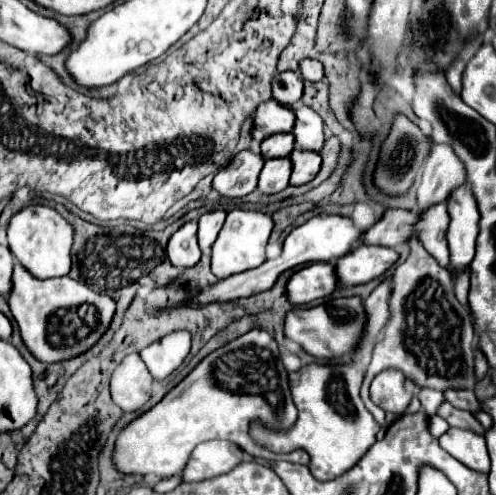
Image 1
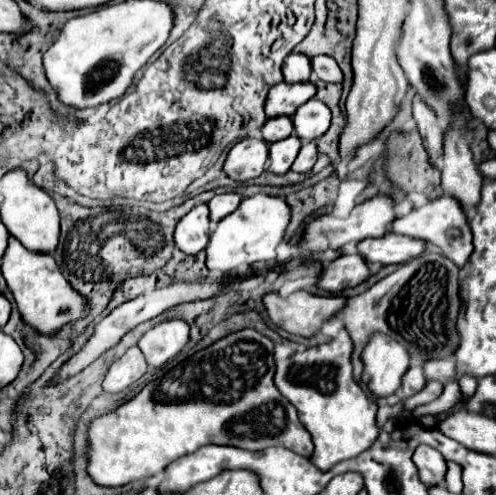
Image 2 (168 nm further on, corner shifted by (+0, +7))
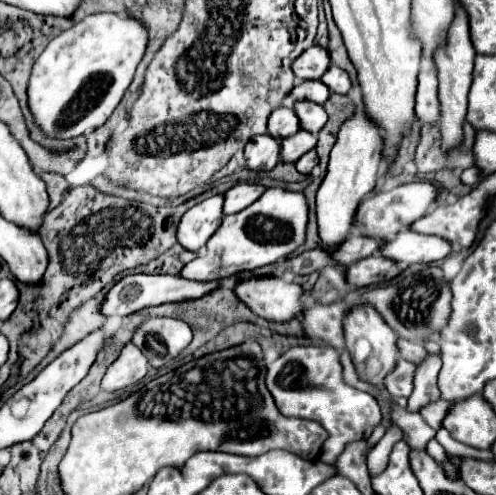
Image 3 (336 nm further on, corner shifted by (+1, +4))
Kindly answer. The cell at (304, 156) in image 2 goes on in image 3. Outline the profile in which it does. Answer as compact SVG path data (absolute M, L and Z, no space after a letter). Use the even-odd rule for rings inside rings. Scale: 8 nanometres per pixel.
M308 151L306 155L302 155L298 161L296 161L296 169L304 175L308 175L312 171L312 167L318 163L318 157L316 157L316 151Z

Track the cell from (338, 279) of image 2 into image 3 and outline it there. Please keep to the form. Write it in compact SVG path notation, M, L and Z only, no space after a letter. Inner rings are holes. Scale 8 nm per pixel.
M370 255L366 259L360 259L358 263L352 263L346 267L346 283L354 287L368 287L368 285L378 285L384 281L394 279L402 269L396 267L390 259L382 255Z

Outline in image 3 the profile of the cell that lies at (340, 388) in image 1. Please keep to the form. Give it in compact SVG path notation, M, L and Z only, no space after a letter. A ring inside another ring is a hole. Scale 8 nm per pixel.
M330 345L322 347L292 347L280 355L274 363L268 365L266 387L270 389L276 407L288 417L302 417L318 421L326 431L328 439L322 445L320 459L332 465L348 443L368 439L372 429L382 421L376 401L342 381L340 351Z

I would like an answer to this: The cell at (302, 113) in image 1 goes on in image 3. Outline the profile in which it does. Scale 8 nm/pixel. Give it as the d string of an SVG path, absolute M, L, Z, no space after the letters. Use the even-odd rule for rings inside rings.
M310 101L296 103L294 111L296 111L298 119L300 119L300 127L304 131L310 131L310 133L318 133L328 121L326 109L322 105L318 105L318 103L310 103Z

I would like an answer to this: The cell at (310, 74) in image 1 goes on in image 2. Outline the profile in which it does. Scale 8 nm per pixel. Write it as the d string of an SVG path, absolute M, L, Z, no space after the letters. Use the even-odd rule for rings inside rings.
M315 56L313 58L313 72L323 82L341 82L343 72L331 56Z

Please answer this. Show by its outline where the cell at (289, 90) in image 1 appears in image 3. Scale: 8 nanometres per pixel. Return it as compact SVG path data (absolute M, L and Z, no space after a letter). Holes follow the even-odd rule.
M310 47L298 55L292 63L292 71L298 79L320 79L328 69L328 51L324 47Z

